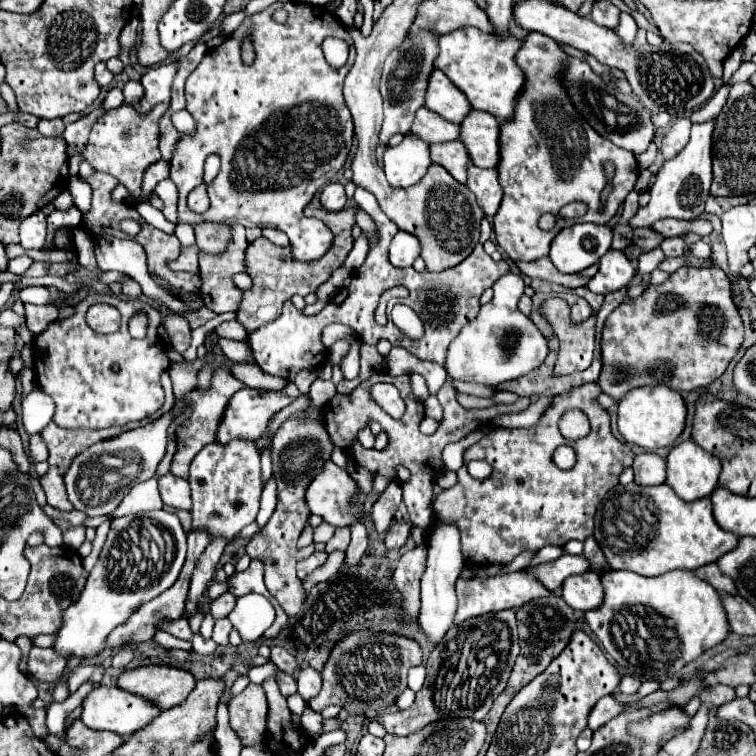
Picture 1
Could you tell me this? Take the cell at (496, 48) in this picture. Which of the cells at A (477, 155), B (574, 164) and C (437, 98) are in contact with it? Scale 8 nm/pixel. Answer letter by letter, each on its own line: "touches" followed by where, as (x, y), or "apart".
A: touches (486, 112)
B: touches (523, 81)
C: touches (454, 85)

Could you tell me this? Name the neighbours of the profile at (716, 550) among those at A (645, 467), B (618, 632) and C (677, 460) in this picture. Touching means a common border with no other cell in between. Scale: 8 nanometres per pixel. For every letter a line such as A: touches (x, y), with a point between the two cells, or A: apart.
A: touches (648, 485)
B: touches (649, 576)
C: touches (680, 496)

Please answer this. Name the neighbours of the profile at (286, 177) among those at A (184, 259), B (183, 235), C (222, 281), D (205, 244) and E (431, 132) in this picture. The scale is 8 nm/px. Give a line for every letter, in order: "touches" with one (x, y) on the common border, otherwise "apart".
A: apart
B: touches (186, 224)
C: touches (238, 224)
D: touches (212, 223)
E: apart

